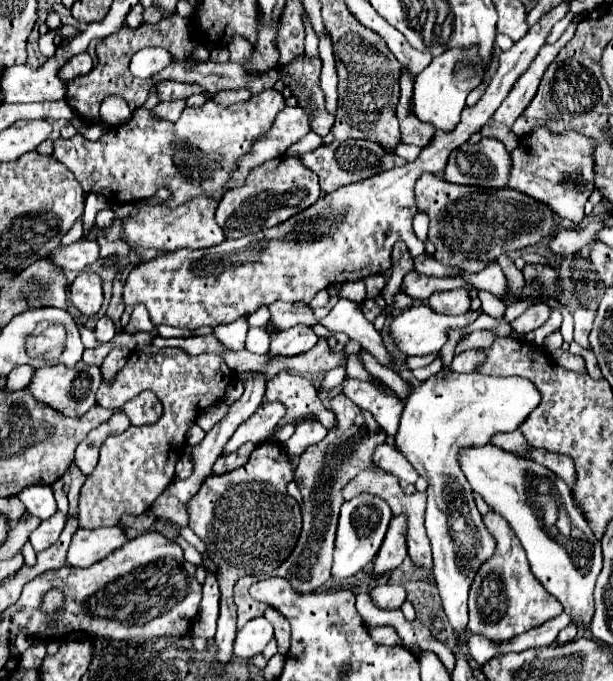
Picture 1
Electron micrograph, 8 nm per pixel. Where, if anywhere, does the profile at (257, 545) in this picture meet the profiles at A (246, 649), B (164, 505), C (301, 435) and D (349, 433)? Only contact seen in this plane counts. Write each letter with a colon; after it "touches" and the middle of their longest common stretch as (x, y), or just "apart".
A: touches (233, 640)
B: touches (187, 515)
C: touches (286, 450)
D: touches (298, 535)

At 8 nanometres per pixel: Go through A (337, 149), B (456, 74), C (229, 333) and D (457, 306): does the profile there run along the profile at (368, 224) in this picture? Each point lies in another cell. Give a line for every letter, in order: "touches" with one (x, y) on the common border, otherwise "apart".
A: touches (365, 178)
B: touches (455, 126)
C: touches (231, 322)
D: apart

